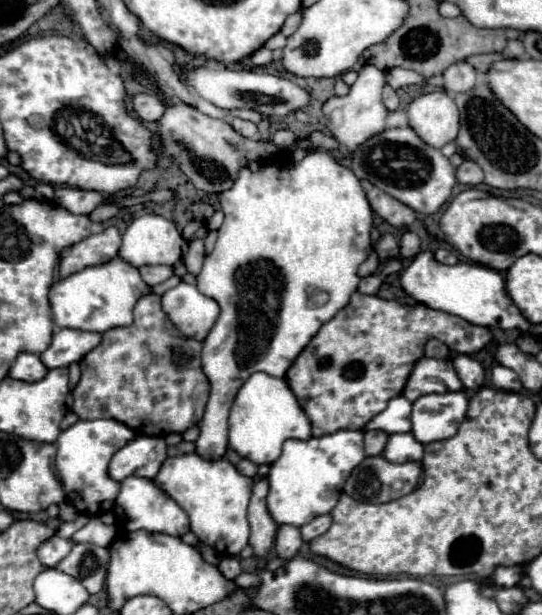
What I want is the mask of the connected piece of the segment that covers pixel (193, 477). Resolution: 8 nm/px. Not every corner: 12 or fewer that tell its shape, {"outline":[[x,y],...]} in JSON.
{"outline":[[166,458],[152,482],[220,556],[248,544],[254,480],[226,458]]}

